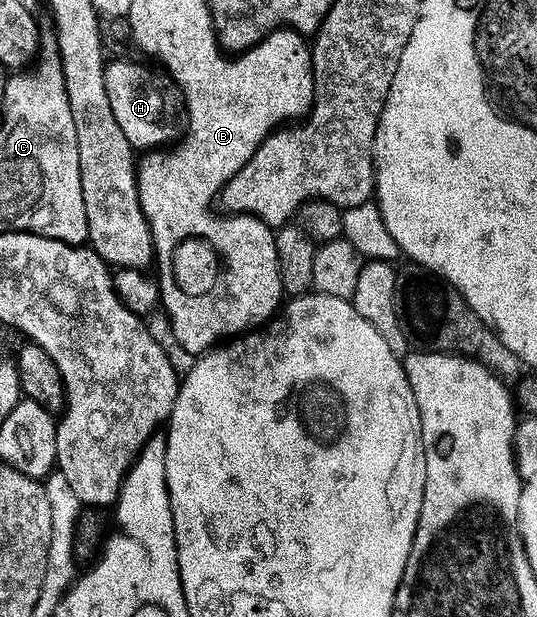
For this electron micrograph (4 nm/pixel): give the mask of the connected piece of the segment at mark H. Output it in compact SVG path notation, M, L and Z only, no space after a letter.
M110 58L105 64L103 85L107 85L107 101L111 101L111 113L115 113L115 121L119 121L119 129L123 129L130 145L134 149L157 149L153 147L180 140L185 134L187 123L184 118L177 119L164 93L153 84L152 77L141 65L140 62L125 58Z

